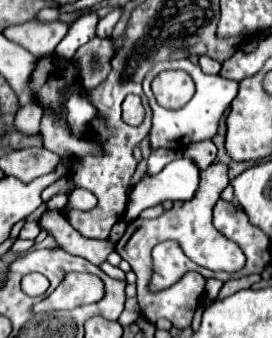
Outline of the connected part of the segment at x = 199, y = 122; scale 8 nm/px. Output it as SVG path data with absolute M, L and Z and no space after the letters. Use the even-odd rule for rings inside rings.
M179 58L179 60L165 60L165 62L157 62L153 64L153 68L145 74L143 78L143 90L149 98L149 104L151 104L151 110L153 110L153 128L151 128L151 134L149 134L149 148L151 150L157 150L157 148L171 148L171 150L183 150L187 148L191 142L199 142L199 140L209 140L217 134L217 128L219 128L219 120L223 118L225 110L229 108L231 100L235 98L237 94L237 82L233 80L227 80L219 74L205 74L199 64L193 64L189 58ZM167 68L181 68L185 72L189 72L193 76L193 82L197 86L195 90L195 96L179 110L167 110L167 108L161 108L151 92L151 80L161 72L161 70L167 70Z

